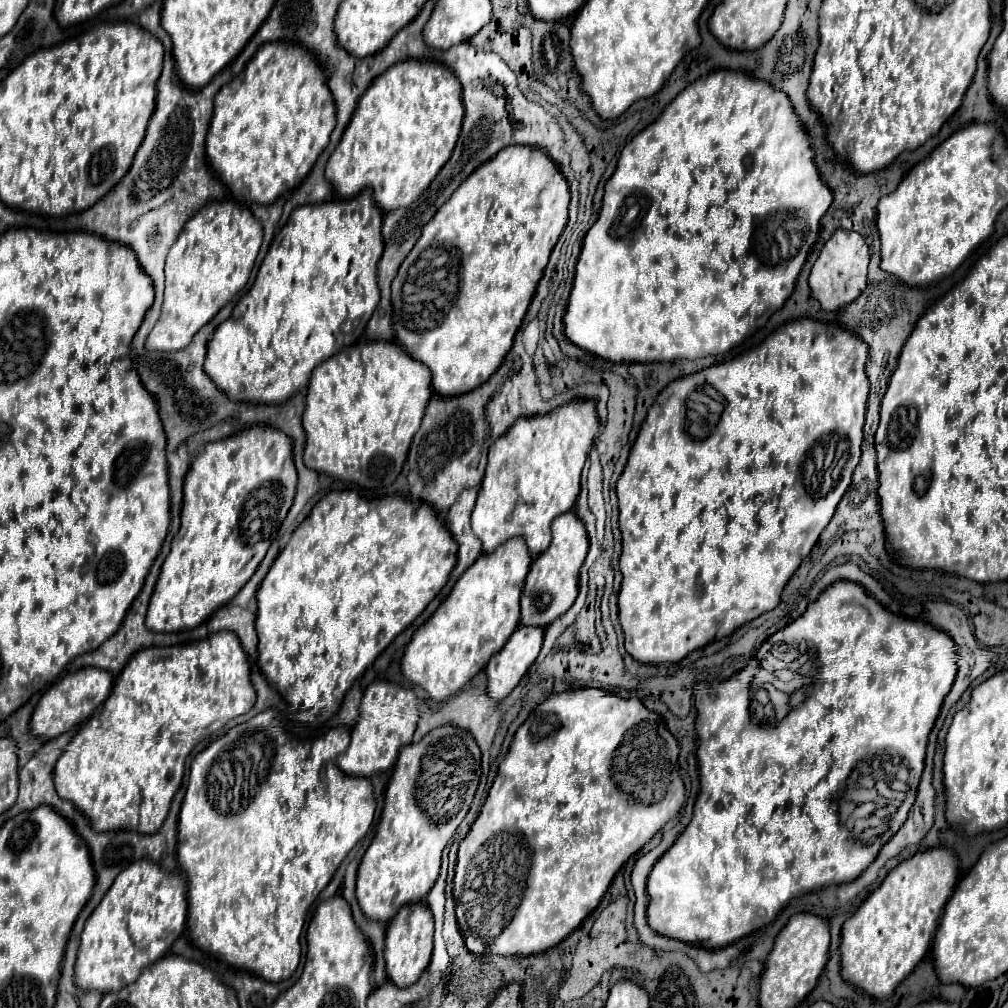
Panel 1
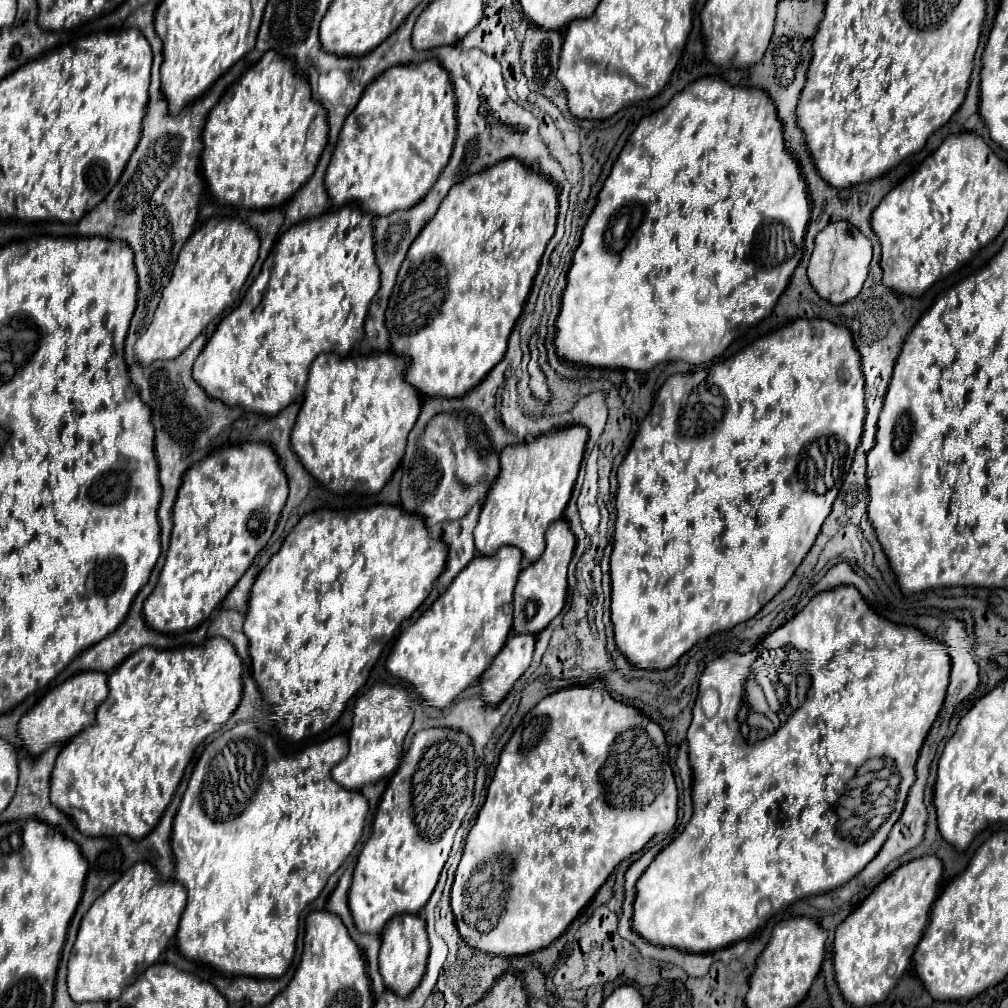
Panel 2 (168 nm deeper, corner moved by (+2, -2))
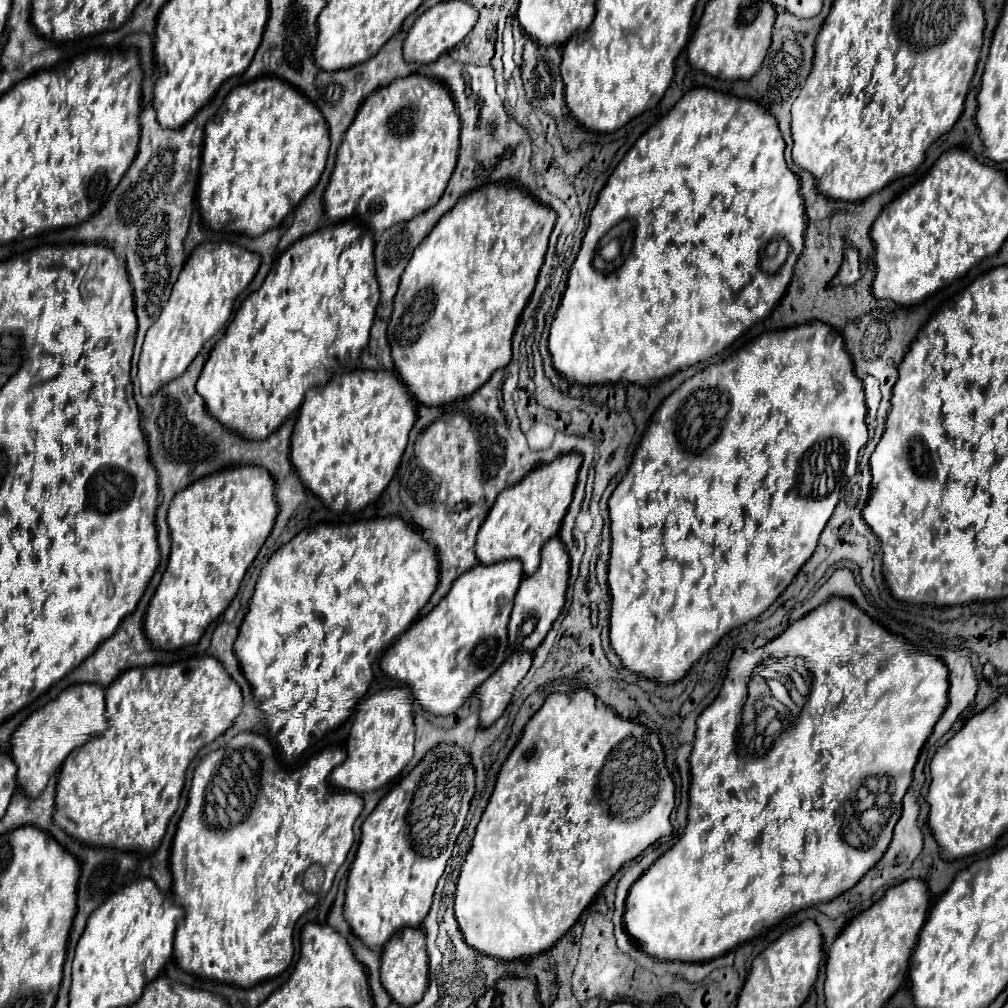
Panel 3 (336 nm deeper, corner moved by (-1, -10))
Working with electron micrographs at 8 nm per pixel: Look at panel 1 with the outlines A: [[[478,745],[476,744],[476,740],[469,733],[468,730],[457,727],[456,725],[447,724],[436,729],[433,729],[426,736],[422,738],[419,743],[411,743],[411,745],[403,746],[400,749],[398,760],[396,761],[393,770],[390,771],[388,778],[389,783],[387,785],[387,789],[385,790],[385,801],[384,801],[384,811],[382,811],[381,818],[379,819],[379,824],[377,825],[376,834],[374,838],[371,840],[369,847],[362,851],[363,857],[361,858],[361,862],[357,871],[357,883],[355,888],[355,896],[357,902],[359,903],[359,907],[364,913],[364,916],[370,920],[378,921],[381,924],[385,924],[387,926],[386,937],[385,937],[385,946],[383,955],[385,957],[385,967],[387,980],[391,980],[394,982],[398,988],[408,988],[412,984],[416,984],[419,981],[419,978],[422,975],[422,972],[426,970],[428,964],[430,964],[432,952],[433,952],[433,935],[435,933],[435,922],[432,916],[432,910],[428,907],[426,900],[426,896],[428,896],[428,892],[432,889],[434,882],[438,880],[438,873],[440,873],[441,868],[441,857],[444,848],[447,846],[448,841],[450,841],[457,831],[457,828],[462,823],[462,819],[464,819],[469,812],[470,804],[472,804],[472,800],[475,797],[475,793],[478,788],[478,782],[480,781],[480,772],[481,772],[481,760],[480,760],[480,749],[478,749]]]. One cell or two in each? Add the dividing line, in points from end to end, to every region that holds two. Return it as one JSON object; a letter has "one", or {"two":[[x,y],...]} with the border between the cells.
{"A":{"two":[[424,901],[419,900],[406,903],[385,924]]}}

